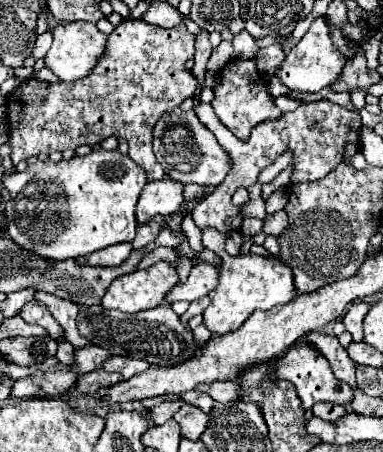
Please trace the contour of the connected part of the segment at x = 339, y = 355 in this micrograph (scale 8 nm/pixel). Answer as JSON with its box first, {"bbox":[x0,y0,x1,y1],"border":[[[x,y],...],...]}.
{"bbox":[302,331,356,388],"border":[[[312,331],[310,335],[304,335],[302,341],[316,347],[320,351],[320,355],[324,355],[328,359],[336,379],[348,383],[352,388],[356,387],[356,363],[348,357],[346,349],[338,343],[336,337],[324,335],[320,331]]]}

